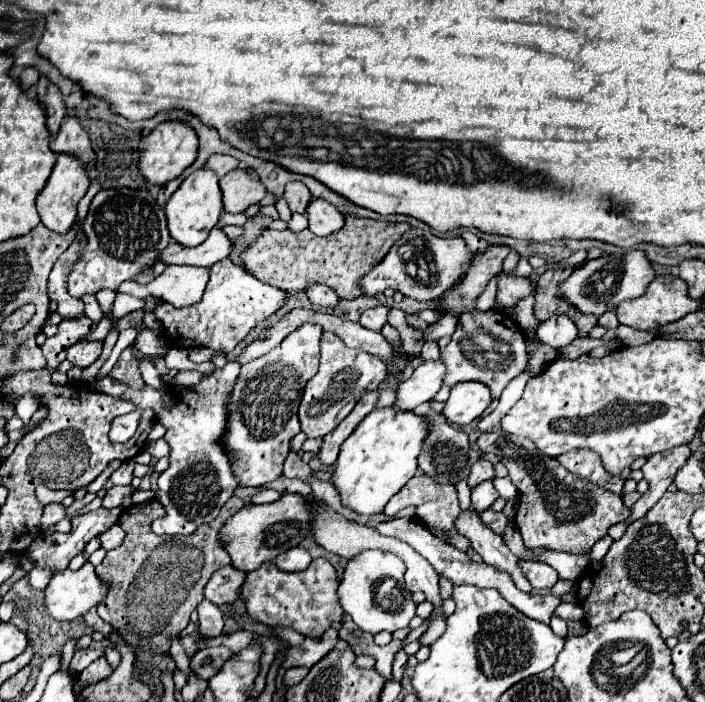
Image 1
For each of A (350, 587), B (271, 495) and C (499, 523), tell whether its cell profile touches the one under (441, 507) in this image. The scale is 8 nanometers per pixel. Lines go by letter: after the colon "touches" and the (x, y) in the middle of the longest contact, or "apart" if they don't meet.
A: apart
B: apart
C: apart

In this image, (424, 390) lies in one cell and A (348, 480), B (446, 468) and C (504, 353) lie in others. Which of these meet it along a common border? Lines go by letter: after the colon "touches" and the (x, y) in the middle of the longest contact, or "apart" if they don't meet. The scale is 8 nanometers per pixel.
A: touches (402, 409)
B: touches (421, 404)
C: touches (446, 367)

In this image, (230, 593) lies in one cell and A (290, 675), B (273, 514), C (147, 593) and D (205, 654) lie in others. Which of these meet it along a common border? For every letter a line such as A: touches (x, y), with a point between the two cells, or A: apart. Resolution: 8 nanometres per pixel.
A: apart
B: touches (238, 568)
C: touches (210, 577)
D: apart

